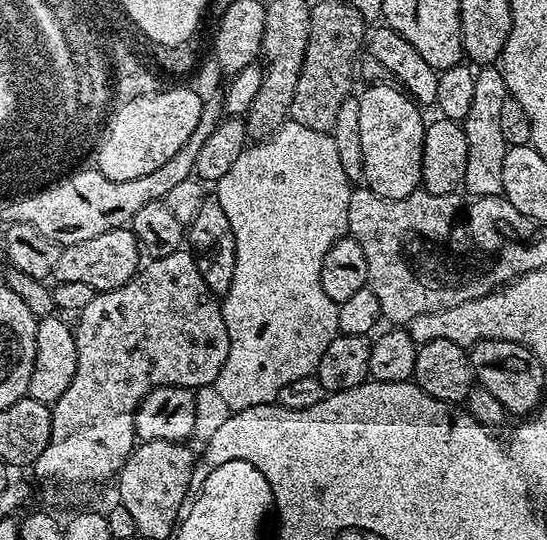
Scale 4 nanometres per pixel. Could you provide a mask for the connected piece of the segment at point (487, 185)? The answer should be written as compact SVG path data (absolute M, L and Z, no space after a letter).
M481 67L476 70L476 75L471 111L467 111L463 122L467 135L467 171L463 189L469 192L470 198L499 197L503 194L503 159L507 148L503 131L499 128L499 111L503 107L503 99L509 96L509 88L500 68Z

